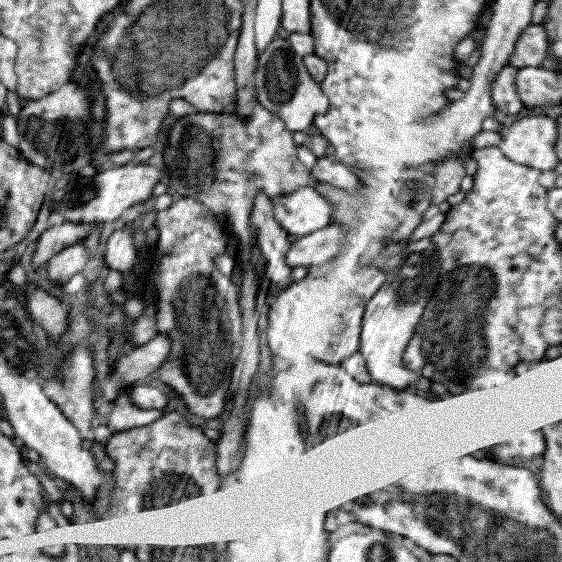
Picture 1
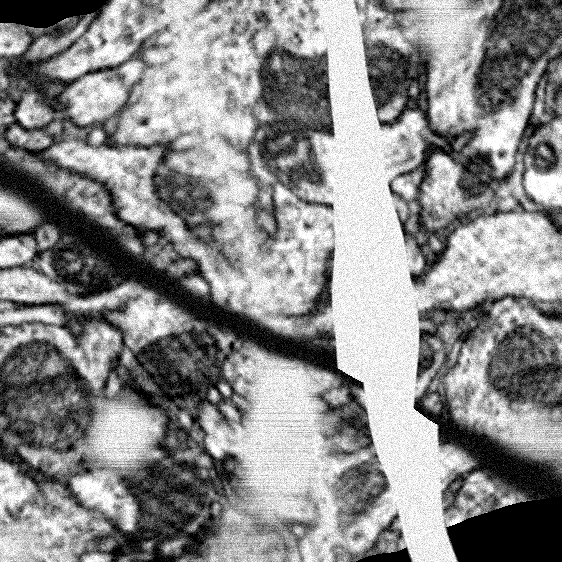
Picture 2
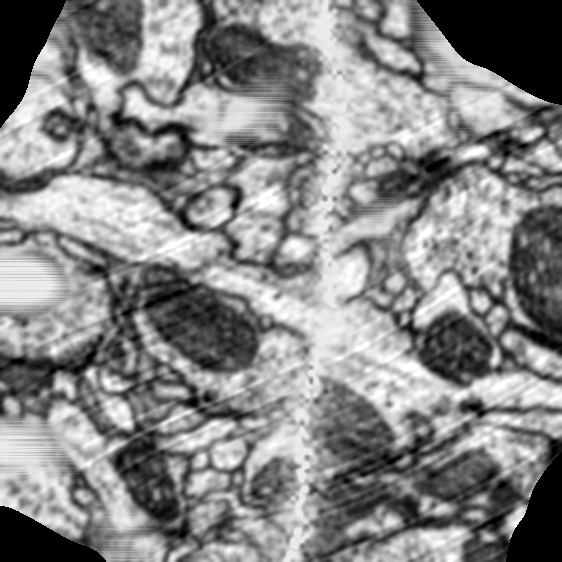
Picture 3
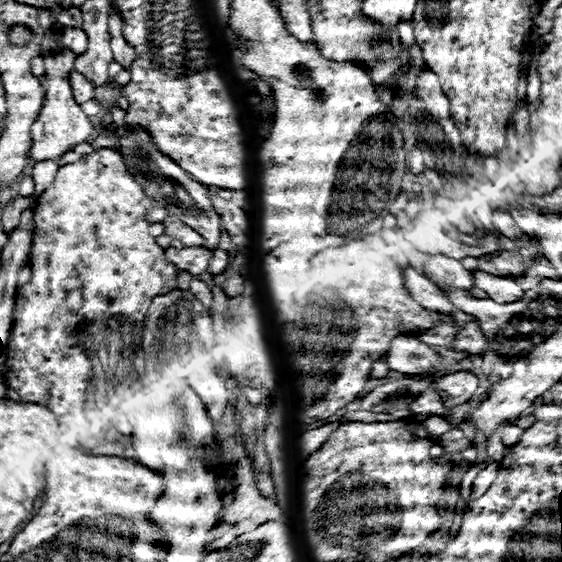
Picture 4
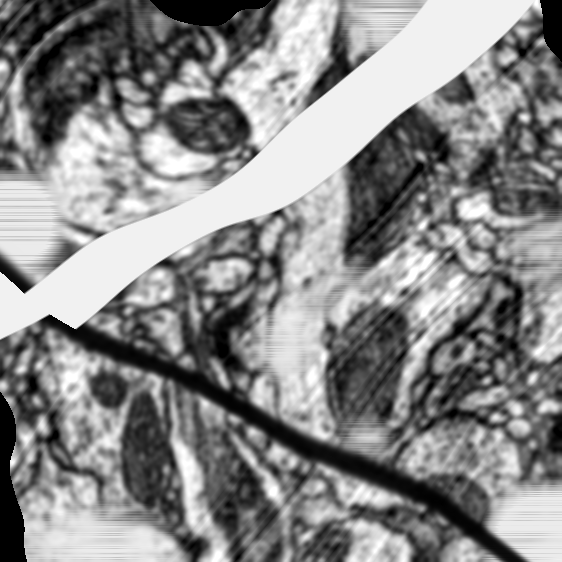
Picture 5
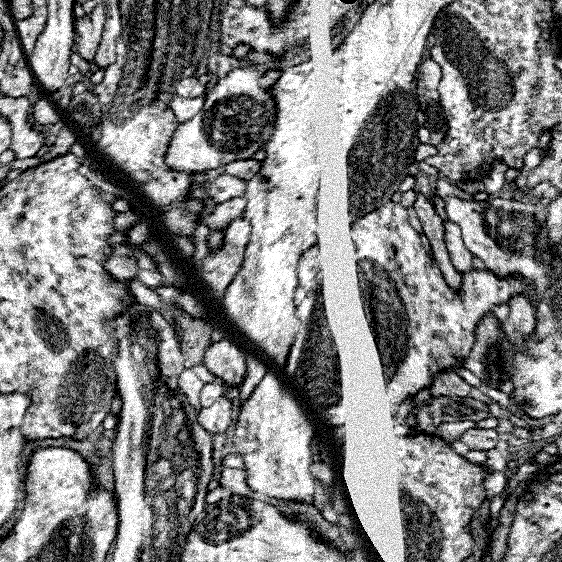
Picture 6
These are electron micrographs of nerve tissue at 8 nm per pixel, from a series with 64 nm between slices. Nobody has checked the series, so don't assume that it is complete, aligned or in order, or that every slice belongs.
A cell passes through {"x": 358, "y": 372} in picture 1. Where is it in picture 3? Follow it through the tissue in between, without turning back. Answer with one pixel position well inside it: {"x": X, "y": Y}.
{"x": 204, "y": 159}

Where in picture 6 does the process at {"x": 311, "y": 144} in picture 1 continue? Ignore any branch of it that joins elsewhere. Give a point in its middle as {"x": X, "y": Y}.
{"x": 247, "y": 170}

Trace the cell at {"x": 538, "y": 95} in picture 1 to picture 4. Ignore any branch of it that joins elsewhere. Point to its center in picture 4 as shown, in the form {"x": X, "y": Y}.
{"x": 82, "y": 91}

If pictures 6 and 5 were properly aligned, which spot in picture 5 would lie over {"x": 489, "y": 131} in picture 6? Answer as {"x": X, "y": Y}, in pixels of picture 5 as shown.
{"x": 473, "y": 127}

